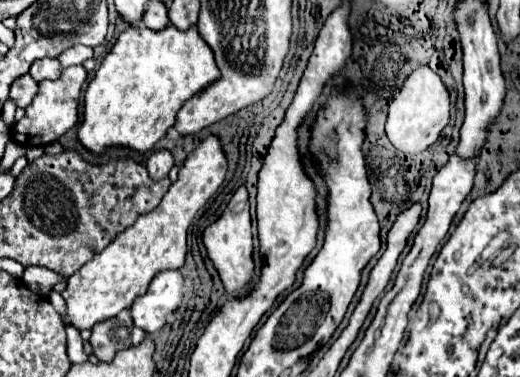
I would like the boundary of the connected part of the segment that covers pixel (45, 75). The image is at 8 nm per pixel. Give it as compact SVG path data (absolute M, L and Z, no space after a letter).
M41 58L41 60L35 60L31 64L31 70L29 74L41 82L41 80L57 80L61 76L61 64L59 60L51 60L51 58Z

